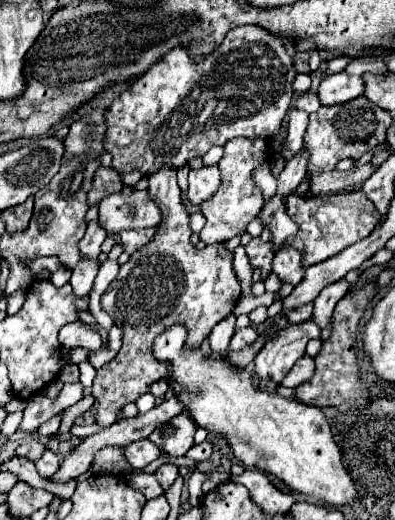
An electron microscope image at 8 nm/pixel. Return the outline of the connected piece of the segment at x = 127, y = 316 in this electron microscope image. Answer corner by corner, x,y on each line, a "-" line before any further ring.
159,169
157,173
149,175
149,195
159,205
161,215
163,215
163,219
157,227
157,233
147,245
143,245
141,249
131,253
131,259
125,265
121,265
119,275
115,277
115,281
109,285
109,289
101,297
103,311
113,319
115,325
125,329
123,345
121,345
119,353
107,365
97,369
97,377
93,381
93,397
97,401
97,405
95,405
97,407
97,423
103,427
109,427
115,423
117,409
135,401
139,395
147,393
151,383
165,379
169,375
171,361
159,361
153,353
153,341
159,333
163,333
171,325
183,325
189,333
187,341
183,345
183,353
193,353
201,347
203,339
211,333
211,329
221,319
231,315
231,311
235,309
235,303
241,297
241,287
239,287
239,281
231,267
233,253
223,243
207,245
203,249
197,249
191,243
189,213
181,199
181,189
175,179
175,169

